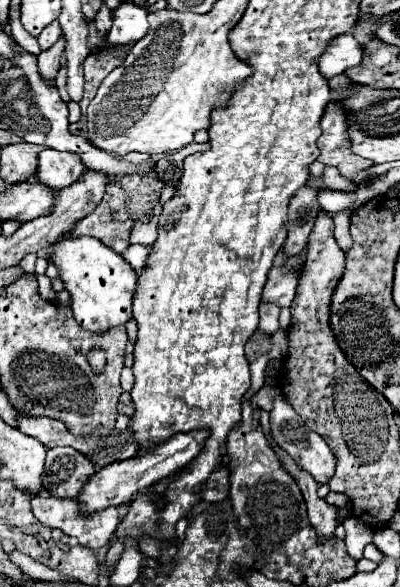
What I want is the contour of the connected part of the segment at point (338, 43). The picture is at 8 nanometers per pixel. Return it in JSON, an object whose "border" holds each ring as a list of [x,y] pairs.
{"border":[[[342,34],[328,44],[326,52],[322,52],[318,68],[322,76],[330,80],[332,76],[344,74],[348,68],[358,66],[360,62],[362,62],[362,46],[354,40],[352,34]]]}

